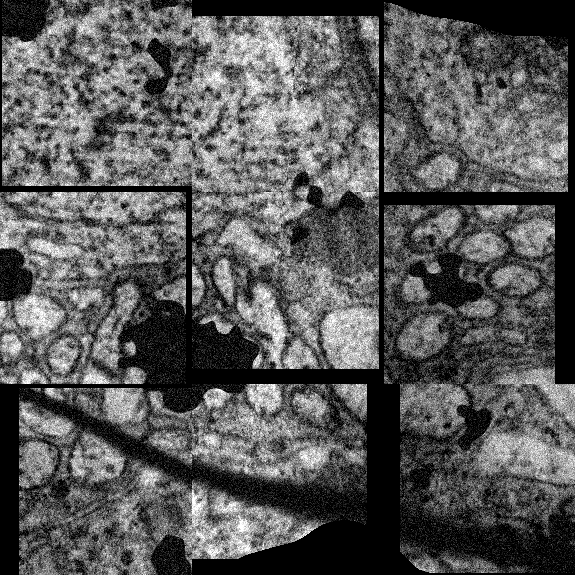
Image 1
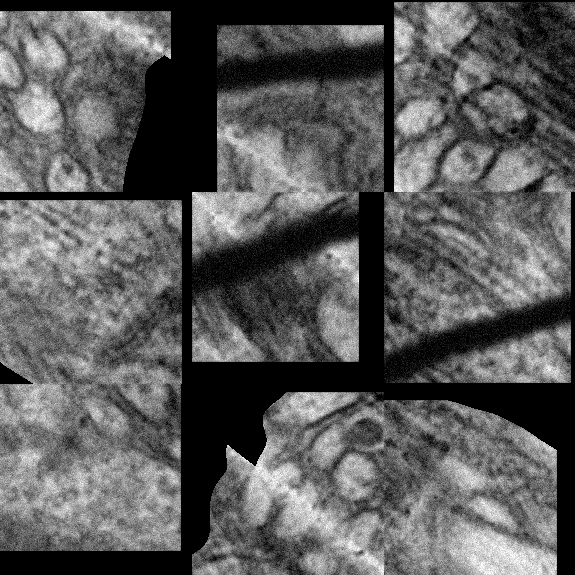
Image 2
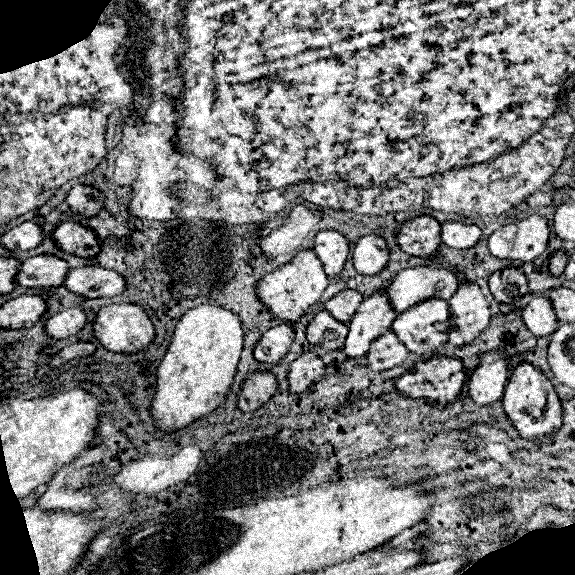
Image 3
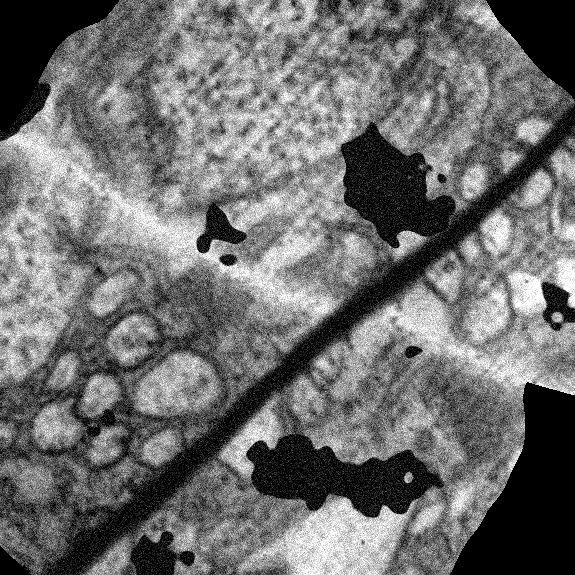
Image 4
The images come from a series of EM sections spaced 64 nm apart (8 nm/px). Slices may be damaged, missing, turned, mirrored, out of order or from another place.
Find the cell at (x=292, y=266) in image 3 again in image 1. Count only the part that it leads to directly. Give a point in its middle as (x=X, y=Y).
(x=261, y=307)

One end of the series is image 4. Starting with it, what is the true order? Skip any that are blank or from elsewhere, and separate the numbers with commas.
4, 2, 1, 3

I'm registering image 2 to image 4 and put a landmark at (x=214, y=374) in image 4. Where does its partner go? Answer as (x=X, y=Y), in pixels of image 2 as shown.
(x=331, y=287)

